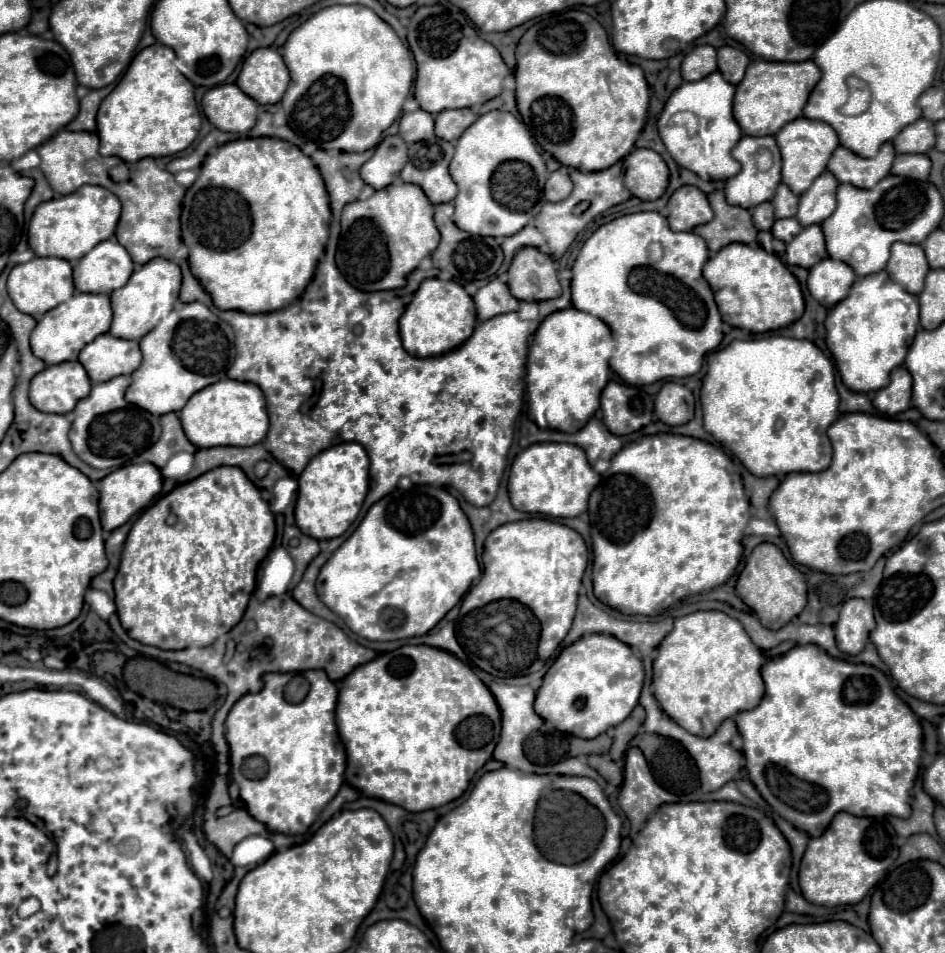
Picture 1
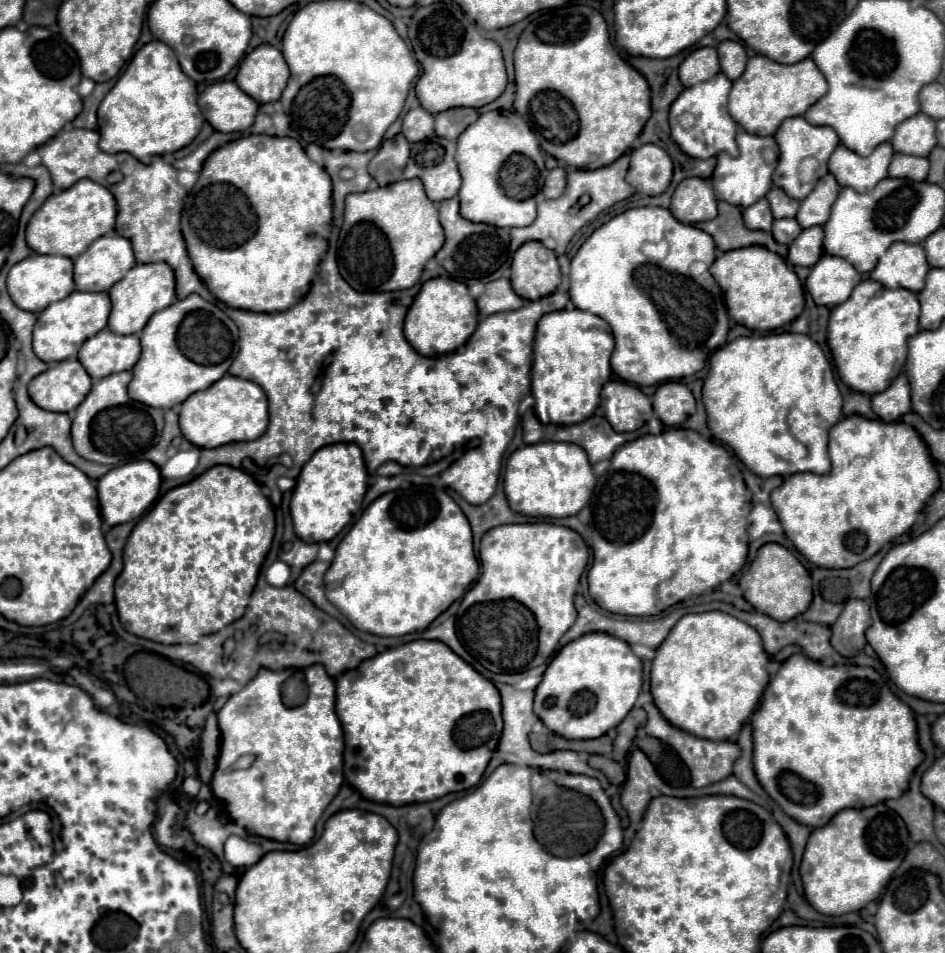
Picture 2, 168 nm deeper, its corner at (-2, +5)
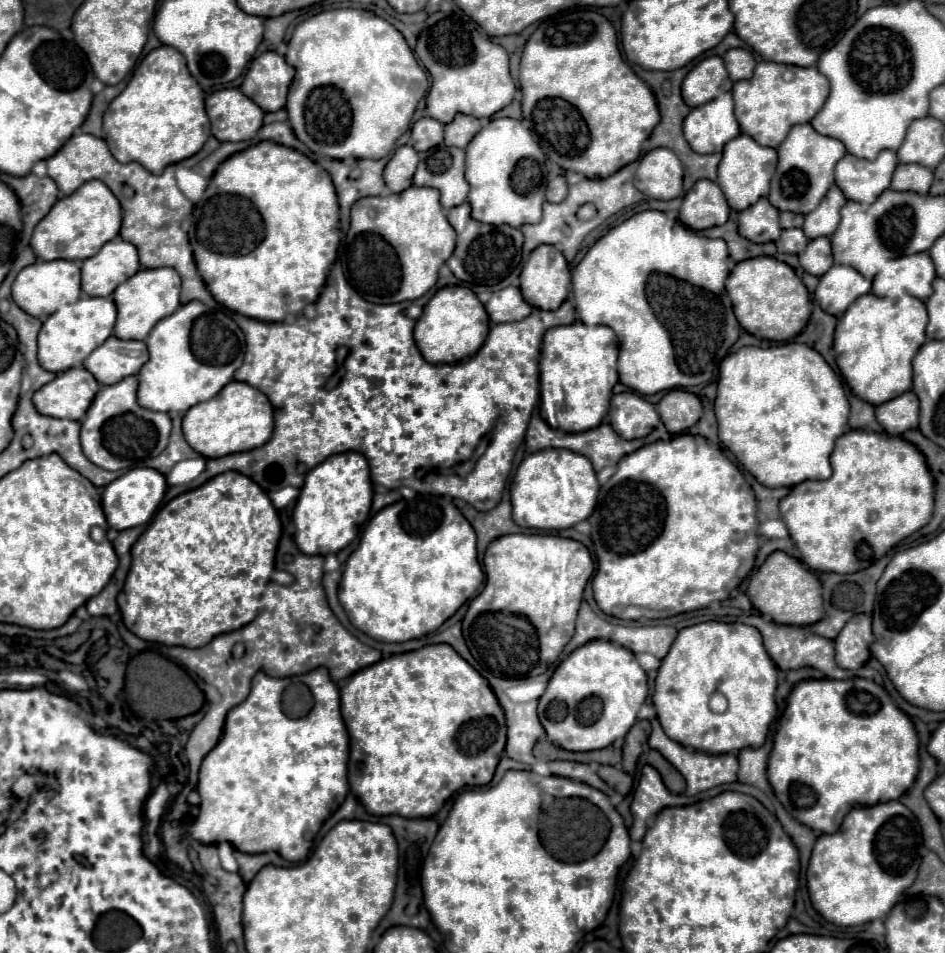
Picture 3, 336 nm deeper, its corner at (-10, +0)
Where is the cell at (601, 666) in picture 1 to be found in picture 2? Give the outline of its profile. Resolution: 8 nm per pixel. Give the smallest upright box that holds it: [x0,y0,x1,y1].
[535,634,641,740]

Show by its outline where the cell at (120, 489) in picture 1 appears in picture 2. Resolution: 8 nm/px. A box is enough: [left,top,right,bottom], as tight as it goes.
[97,460,161,526]

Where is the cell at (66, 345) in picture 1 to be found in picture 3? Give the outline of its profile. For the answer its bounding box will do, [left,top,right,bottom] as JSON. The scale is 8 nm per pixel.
[39,297,117,373]

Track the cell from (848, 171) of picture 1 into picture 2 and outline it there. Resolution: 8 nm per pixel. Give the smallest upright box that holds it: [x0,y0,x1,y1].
[829,142,893,192]

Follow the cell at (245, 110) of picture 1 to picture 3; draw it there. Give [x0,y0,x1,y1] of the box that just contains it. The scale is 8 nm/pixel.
[205,89,263,141]

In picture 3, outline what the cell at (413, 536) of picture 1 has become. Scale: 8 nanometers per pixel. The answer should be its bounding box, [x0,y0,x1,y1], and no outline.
[339,495,483,643]

